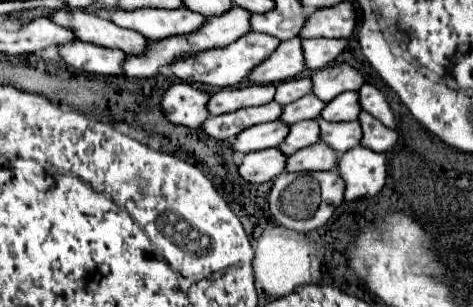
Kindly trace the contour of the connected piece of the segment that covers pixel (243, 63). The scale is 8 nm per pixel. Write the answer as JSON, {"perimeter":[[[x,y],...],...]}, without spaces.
{"perimeter":[[[248,32],[246,36],[238,38],[234,44],[226,46],[226,48],[218,48],[218,50],[208,50],[208,52],[200,52],[194,56],[188,56],[184,60],[178,60],[176,64],[170,66],[172,74],[184,82],[204,82],[204,84],[212,84],[218,88],[232,88],[232,86],[240,86],[240,82],[248,80],[248,74],[252,72],[252,68],[260,66],[264,62],[264,58],[268,58],[274,48],[280,46],[280,40],[276,40],[274,36],[262,34],[262,32]]]}

